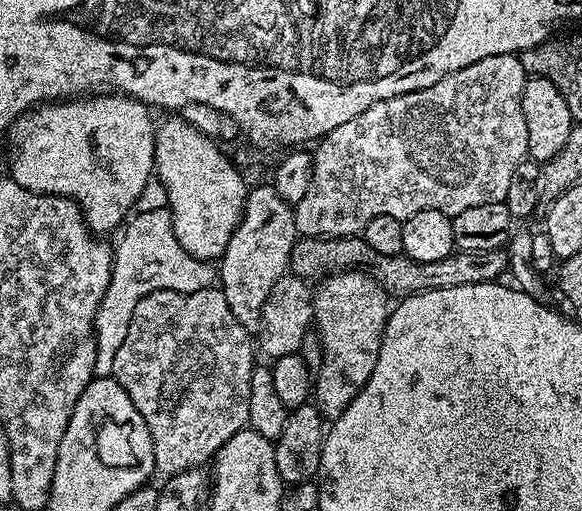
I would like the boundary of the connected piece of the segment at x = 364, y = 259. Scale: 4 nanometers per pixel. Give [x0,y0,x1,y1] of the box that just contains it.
[289,235,507,301]

